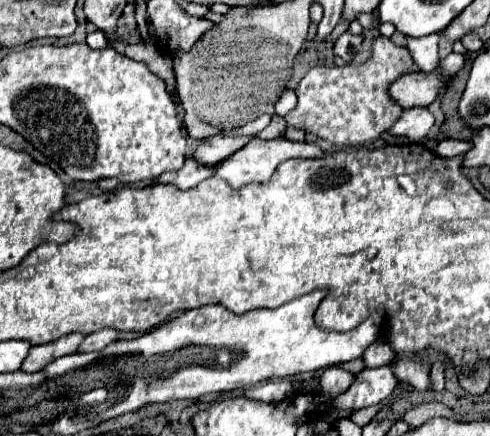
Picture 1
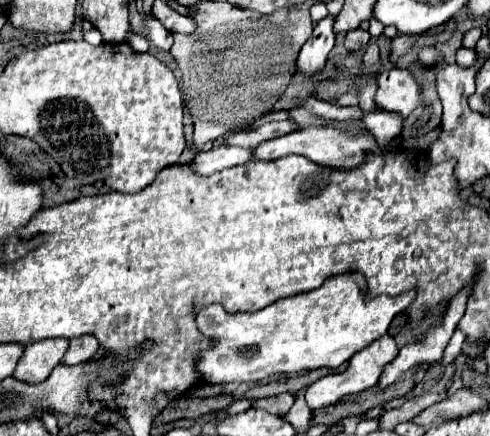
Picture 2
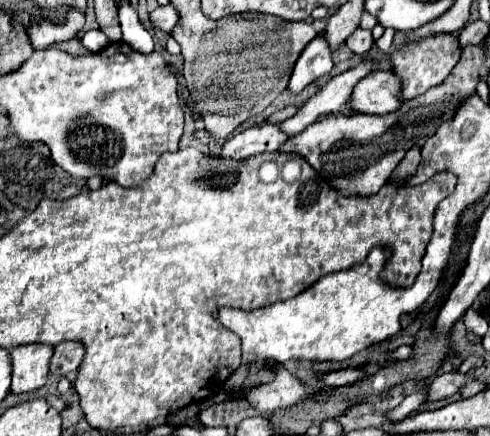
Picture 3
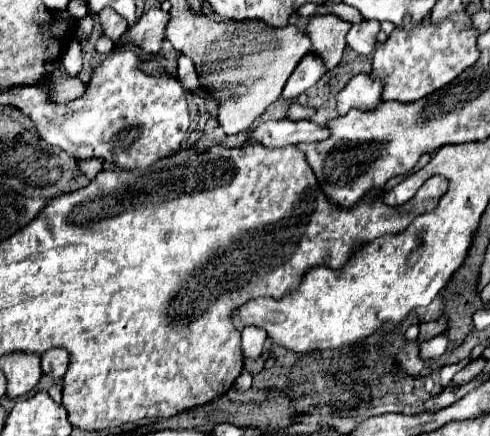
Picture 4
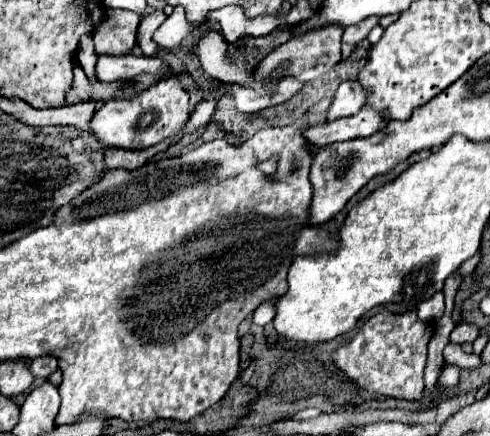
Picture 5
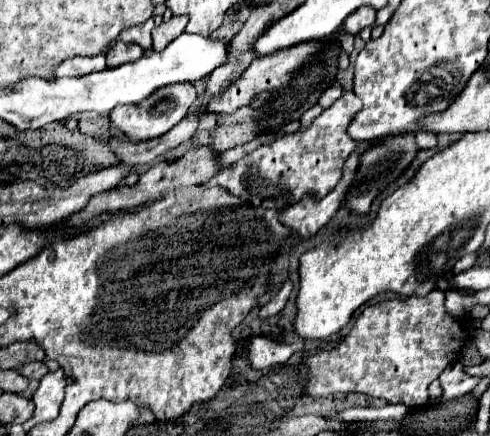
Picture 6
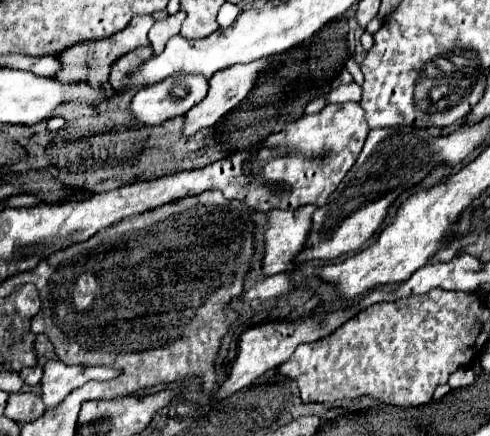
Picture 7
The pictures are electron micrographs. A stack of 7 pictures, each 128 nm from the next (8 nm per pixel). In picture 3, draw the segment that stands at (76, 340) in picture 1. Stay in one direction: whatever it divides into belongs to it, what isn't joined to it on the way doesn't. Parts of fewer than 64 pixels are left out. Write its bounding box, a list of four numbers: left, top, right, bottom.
[10,344,54,394]

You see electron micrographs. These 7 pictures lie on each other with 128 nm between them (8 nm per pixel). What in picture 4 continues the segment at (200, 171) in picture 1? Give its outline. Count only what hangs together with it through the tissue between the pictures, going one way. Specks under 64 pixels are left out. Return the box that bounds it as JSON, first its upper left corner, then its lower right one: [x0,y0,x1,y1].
[248,120,330,148]

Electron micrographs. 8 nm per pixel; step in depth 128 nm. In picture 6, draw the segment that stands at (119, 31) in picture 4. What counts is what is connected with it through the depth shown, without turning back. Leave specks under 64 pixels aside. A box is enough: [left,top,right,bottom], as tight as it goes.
[106,44,144,68]

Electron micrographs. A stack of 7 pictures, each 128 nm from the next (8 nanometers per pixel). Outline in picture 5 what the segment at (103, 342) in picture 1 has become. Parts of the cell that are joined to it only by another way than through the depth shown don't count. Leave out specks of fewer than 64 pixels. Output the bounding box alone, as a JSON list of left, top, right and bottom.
[30,356,58,378]

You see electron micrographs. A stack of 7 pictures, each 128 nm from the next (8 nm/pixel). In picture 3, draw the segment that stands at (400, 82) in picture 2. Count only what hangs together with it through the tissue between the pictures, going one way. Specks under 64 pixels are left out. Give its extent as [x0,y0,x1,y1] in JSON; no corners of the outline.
[348,70,400,114]

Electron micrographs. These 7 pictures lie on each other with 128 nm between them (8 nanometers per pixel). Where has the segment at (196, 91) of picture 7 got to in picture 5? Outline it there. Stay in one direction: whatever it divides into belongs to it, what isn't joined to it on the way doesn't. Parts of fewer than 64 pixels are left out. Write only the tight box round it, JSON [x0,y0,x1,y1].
[90,80,190,150]

